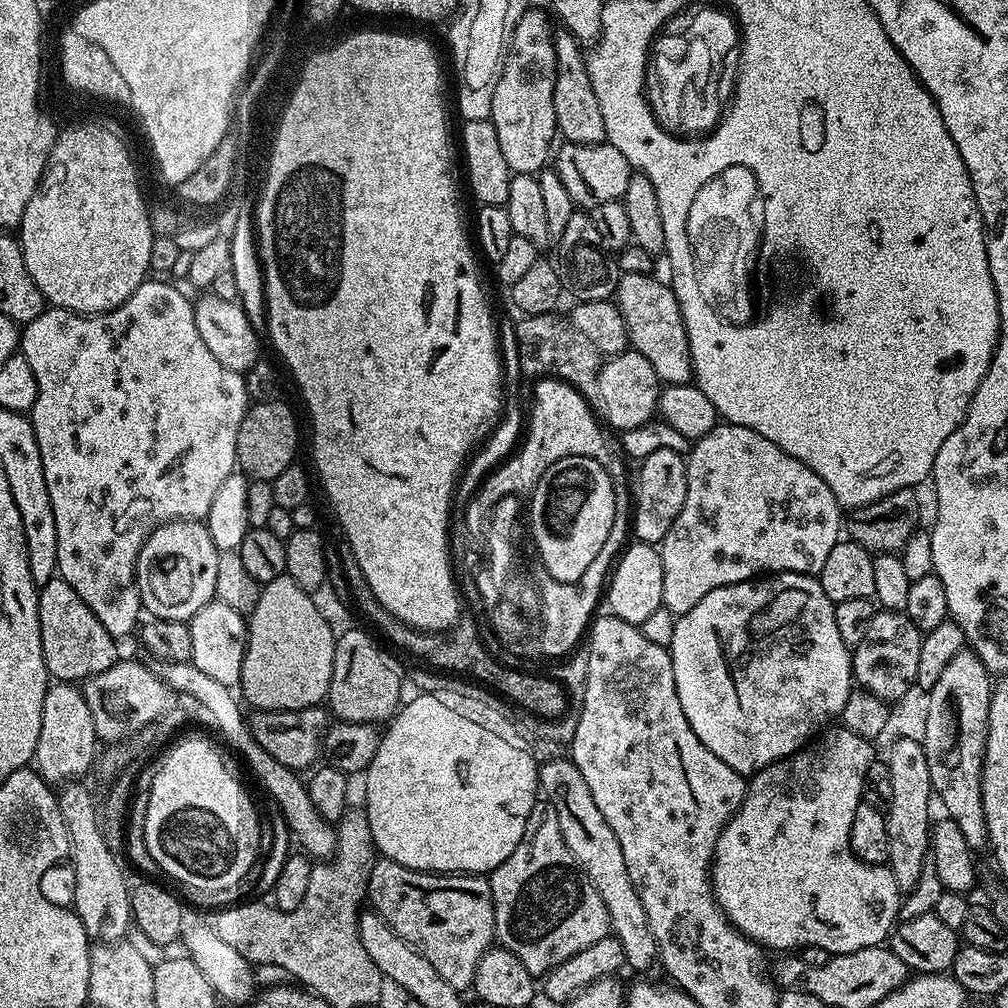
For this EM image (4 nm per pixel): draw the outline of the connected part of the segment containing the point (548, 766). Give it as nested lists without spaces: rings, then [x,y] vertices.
[[[568,758],[545,760],[539,765],[538,771],[539,791],[543,799],[549,800],[554,810],[558,810],[558,826],[562,830],[562,838],[566,846],[570,846],[570,854],[574,854],[577,865],[596,887],[606,906],[610,932],[621,943],[625,952],[625,965],[636,972],[648,972],[652,967],[655,969],[658,953],[650,922],[646,918],[646,906],[642,906],[642,898],[638,898],[634,882],[630,882],[626,858],[622,858],[622,846],[618,846],[618,838],[614,838],[610,822],[602,818],[602,810],[598,810],[598,805],[594,803],[594,794],[590,794],[586,778],[582,778],[578,766],[574,766]]]

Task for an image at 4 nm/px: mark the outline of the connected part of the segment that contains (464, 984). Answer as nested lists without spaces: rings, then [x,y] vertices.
[[[380,858],[368,875],[366,896],[372,899],[374,911],[416,948],[450,986],[459,990],[472,988],[478,962],[496,940],[492,885],[483,875],[415,872]]]

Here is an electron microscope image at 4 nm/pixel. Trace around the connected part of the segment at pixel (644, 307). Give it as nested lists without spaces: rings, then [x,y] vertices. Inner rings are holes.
[[[623,274],[616,283],[614,302],[626,322],[629,345],[654,366],[660,381],[665,385],[689,383],[693,379],[692,355],[680,303],[672,293],[671,283],[663,284],[656,274]]]

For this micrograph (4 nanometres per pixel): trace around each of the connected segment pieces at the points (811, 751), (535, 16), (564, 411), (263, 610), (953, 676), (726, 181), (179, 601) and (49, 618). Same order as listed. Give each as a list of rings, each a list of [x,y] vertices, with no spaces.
[[[832,726],[819,738],[813,739],[807,746],[795,752],[793,756],[788,756],[785,760],[779,760],[770,766],[761,768],[747,781],[742,806],[732,815],[730,822],[724,827],[716,843],[716,849],[712,855],[710,879],[712,881],[712,893],[716,896],[716,901],[720,903],[720,908],[726,914],[728,921],[743,936],[751,938],[755,944],[768,950],[771,948],[799,950],[810,946],[822,946],[822,950],[835,954],[853,952],[863,948],[874,948],[883,945],[889,939],[900,914],[902,903],[900,887],[894,882],[894,874],[887,864],[862,862],[855,856],[850,846],[850,822],[854,822],[854,810],[858,810],[858,806],[866,796],[864,779],[867,768],[874,761],[872,752],[874,753],[873,741],[860,737],[843,726]]]
[[[529,6],[518,18],[514,34],[510,38],[508,53],[502,66],[502,78],[494,90],[492,115],[494,130],[498,130],[498,146],[502,146],[502,158],[506,158],[509,173],[536,176],[545,171],[554,152],[552,139],[557,139],[554,118],[554,58],[553,17],[547,11]]]
[[[543,377],[535,381],[532,408],[528,410],[528,423],[519,450],[496,468],[477,489],[470,506],[467,507],[467,528],[474,534],[485,529],[488,522],[484,514],[492,512],[496,502],[508,496],[524,496],[536,488],[542,474],[564,457],[576,456],[580,453],[591,455],[608,474],[612,473],[612,456],[621,456],[619,447],[610,444],[596,426],[592,430],[592,443],[585,442],[588,420],[592,416],[589,401],[579,393],[575,386],[555,377]]]
[[[287,574],[279,576],[274,582],[263,585],[260,589],[260,597],[258,598],[258,606],[253,610],[248,620],[248,649],[244,655],[242,662],[242,674],[240,675],[239,691],[244,691],[244,696],[253,704],[253,709],[263,710],[265,712],[293,712],[299,708],[317,707],[327,697],[328,687],[332,681],[332,671],[334,670],[334,650],[336,649],[336,637],[333,636],[330,626],[327,625],[326,619],[318,614],[318,610],[314,608],[314,602],[311,595],[299,588]]]
[[[965,650],[950,658],[938,682],[928,689],[930,708],[922,743],[932,790],[939,807],[941,804],[948,811],[945,812],[947,819],[962,830],[966,842],[974,850],[989,843],[986,814],[982,808],[982,770],[993,687],[993,673],[980,661],[976,652]]]
[[[730,166],[722,170],[722,174],[710,178],[710,182],[694,194],[694,203],[688,215],[688,241],[692,247],[696,280],[705,297],[720,296],[721,302],[728,304],[719,309],[718,315],[729,324],[739,326],[745,323],[746,316],[740,304],[748,300],[752,256],[754,260],[761,239],[756,175],[746,166]]]
[[[171,520],[168,524],[160,524],[157,526],[146,538],[146,542],[142,546],[142,550],[136,559],[136,585],[138,586],[138,594],[140,595],[140,603],[143,611],[147,613],[149,617],[157,620],[182,620],[185,622],[191,620],[193,614],[198,610],[202,610],[202,606],[206,606],[206,602],[213,600],[216,595],[216,591],[214,590],[214,577],[218,571],[219,553],[208,533],[207,523],[198,520]]]
[[[59,574],[53,576],[50,582],[39,585],[38,626],[42,638],[42,658],[46,662],[46,670],[53,681],[83,682],[94,674],[102,674],[102,670],[110,670],[110,666],[114,666],[117,662],[117,637],[109,634],[106,626],[102,626],[98,618],[94,618],[94,610],[90,610],[90,606],[86,606],[86,602],[78,598],[78,590],[74,590],[74,586],[70,586],[70,582],[63,580]]]

